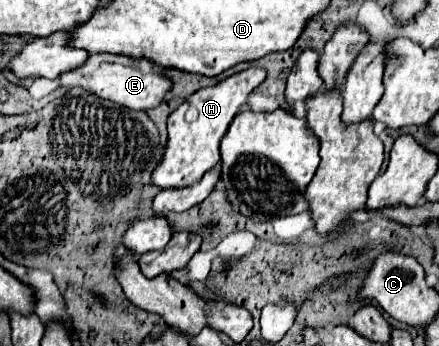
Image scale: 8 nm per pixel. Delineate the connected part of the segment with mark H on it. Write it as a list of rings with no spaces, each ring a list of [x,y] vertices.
[[[248,68],[228,76],[226,80],[200,88],[186,98],[168,118],[168,144],[160,166],[152,172],[156,188],[184,188],[198,182],[204,172],[220,162],[220,140],[224,138],[232,118],[246,104],[248,94],[266,78],[262,68]]]

